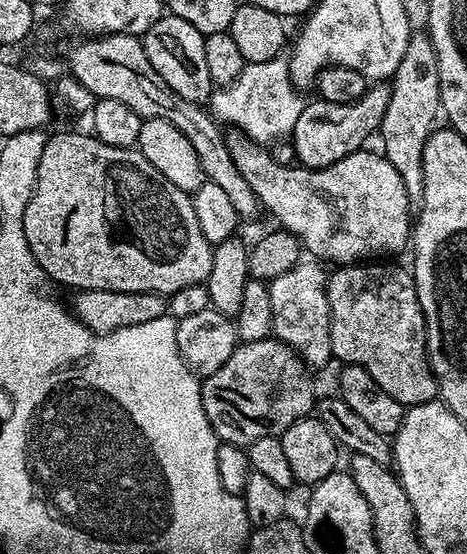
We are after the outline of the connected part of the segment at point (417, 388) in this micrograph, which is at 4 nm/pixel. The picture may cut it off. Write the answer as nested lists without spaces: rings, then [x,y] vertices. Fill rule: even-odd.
[[[358,263],[334,268],[328,274],[325,294],[331,315],[331,347],[333,357],[345,365],[363,367],[395,399],[406,407],[422,405],[438,396],[437,380],[429,366],[429,352],[425,346],[425,316],[417,298],[417,285],[408,268],[385,263]]]

